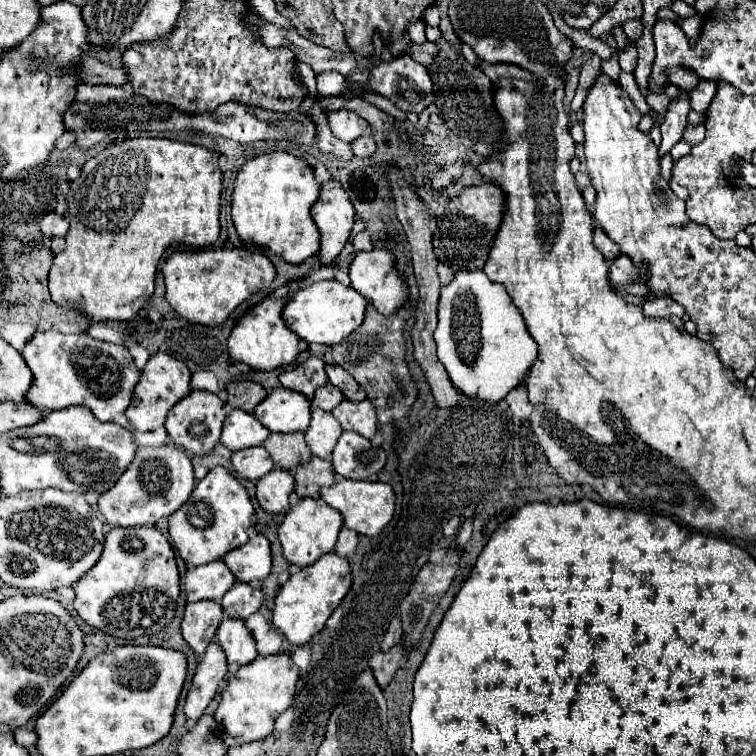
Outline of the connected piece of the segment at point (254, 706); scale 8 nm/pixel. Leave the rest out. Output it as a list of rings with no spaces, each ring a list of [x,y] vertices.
[[[287,652],[273,656],[257,656],[251,664],[241,666],[227,682],[227,688],[221,692],[221,702],[215,712],[217,724],[223,728],[233,744],[253,742],[259,738],[267,738],[273,732],[273,724],[281,712],[291,708],[295,692],[297,692],[299,668],[291,660]]]

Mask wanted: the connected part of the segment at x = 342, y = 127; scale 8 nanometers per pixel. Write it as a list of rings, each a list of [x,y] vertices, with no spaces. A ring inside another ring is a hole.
[[[345,108],[343,110],[337,110],[337,112],[331,112],[327,116],[327,120],[329,120],[331,132],[339,140],[349,142],[349,144],[353,144],[359,136],[363,136],[369,130],[369,122],[367,120],[359,118],[355,112],[345,110]]]

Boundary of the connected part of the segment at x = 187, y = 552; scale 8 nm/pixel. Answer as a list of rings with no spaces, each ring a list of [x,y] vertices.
[[[217,466],[197,482],[191,498],[169,516],[171,540],[187,564],[209,564],[223,560],[223,556],[249,540],[249,528],[253,526],[255,508],[247,488],[229,474],[227,468]]]

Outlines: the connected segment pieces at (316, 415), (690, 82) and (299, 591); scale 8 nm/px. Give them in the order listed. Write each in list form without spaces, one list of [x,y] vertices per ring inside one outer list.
[[[315,408],[311,416],[311,424],[305,432],[305,442],[315,456],[325,458],[333,452],[333,446],[337,444],[341,432],[343,432],[341,424],[333,418],[331,412]]]
[[[683,67],[670,68],[666,73],[673,85],[685,88],[687,91],[695,88],[700,80],[693,71]]]
[[[337,552],[323,554],[315,564],[301,568],[297,574],[289,576],[289,580],[281,586],[275,608],[273,608],[273,624],[285,634],[285,638],[295,644],[307,644],[329,620],[333,610],[341,604],[343,596],[351,588],[351,568],[347,558]]]

